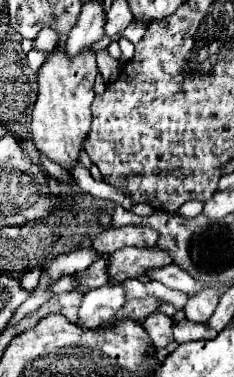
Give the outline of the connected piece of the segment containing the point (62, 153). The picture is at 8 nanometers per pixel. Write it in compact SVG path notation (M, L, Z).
M84 50L80 56L70 60L66 52L50 54L42 68L38 70L38 100L32 112L32 140L34 146L48 156L52 162L60 164L66 170L78 166L80 152L92 124L90 104L94 100L94 78L98 74L96 56L92 50Z

